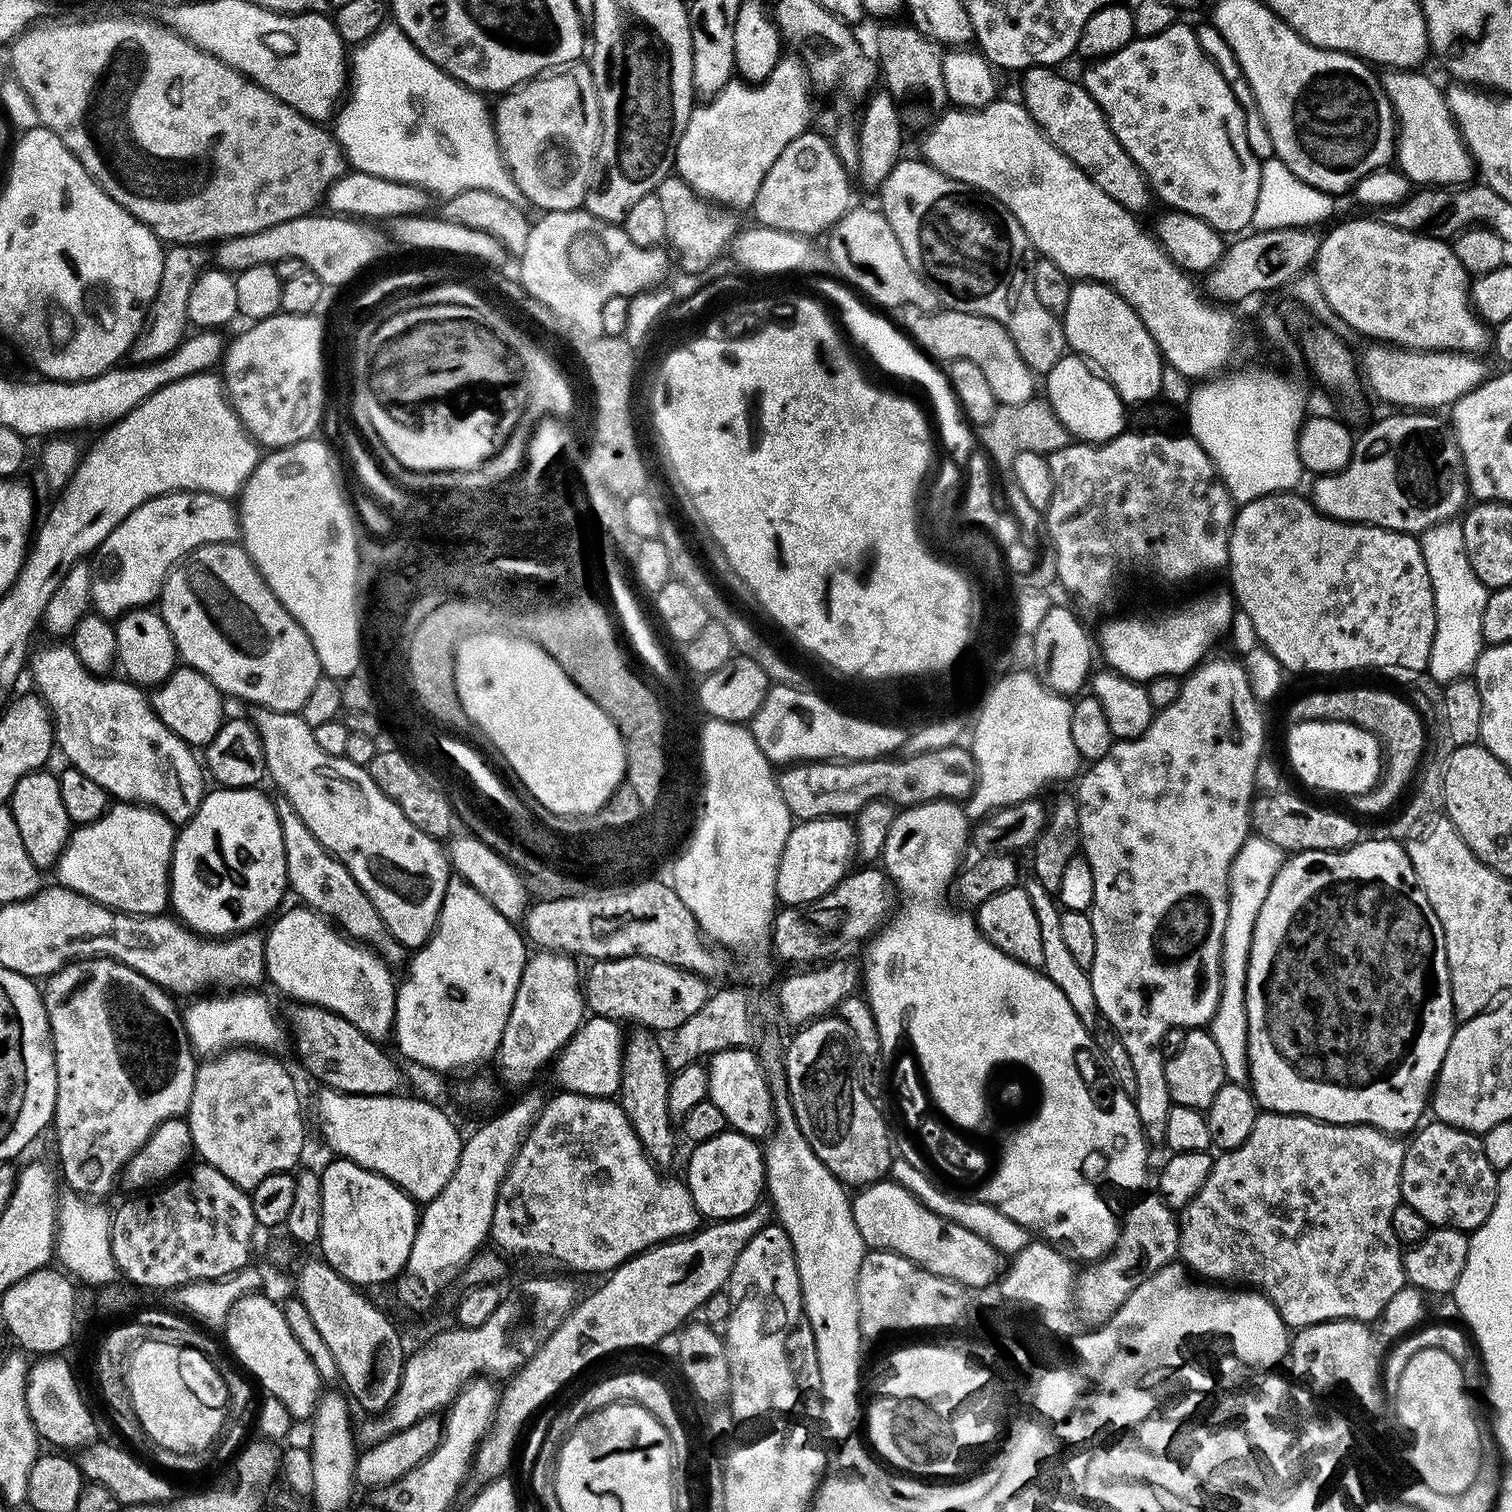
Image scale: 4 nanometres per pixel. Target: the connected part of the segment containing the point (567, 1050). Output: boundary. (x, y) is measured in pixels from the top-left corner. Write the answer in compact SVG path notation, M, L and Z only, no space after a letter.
M589 1015L576 1029L576 1033L568 1039L567 1044L560 1049L555 1057L556 1080L559 1087L566 1092L577 1092L587 1096L602 1096L612 1098L620 1090L620 1071L624 1065L624 1045L626 1043L625 1033L620 1033L621 1025L615 1020L605 1016Z

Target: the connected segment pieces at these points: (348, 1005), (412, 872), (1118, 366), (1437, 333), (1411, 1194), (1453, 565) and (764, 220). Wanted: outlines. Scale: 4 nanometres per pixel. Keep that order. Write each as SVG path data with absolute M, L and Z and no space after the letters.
M307 906L299 907L289 912L281 911L271 921L272 929L264 936L264 970L267 979L272 979L273 986L281 988L286 995L293 996L293 1001L317 1004L319 1008L336 1012L370 1037L387 1037L391 1033L392 1019L396 1013L397 981L392 980L393 969L384 963L379 952L349 938L343 931L333 927L323 915Z
M259 706L253 707L251 712L251 722L256 728L256 733L260 735L260 741L262 742L267 779L269 781L272 779L276 783L277 790L284 795L283 799L295 810L298 818L302 818L302 822L306 822L306 830L310 830L310 834L314 834L314 838L318 838L318 842L323 848L331 856L336 857L338 862L342 862L342 866L346 866L346 870L350 870L354 882L366 894L366 898L370 898L370 902L374 902L374 910L378 910L382 922L388 928L389 936L393 936L398 943L404 945L405 949L408 950L424 947L428 943L432 931L436 928L436 920L440 916L440 906L444 901L446 886L450 879L450 865L441 841L437 837L418 830L418 826L414 826L414 822L410 822L410 818L406 818L406 814L402 814L402 810L398 810L398 806L394 802L390 802L390 798L386 798L386 794L382 794L378 790L378 786L374 782L374 778L370 778L367 768L354 766L354 762L350 762L344 756L326 754L326 750L322 750L322 746L318 746L318 742L314 742L313 728L304 721L303 715L294 712L275 712L269 708Z
M1095 282L1073 283L1070 290L1070 302L1066 302L1062 323L1068 339L1068 348L1095 365L1104 379L1111 384L1113 390L1120 395L1125 405L1135 406L1151 402L1160 396L1162 370L1166 367L1160 355L1160 348L1146 330L1146 326L1142 326L1142 318L1138 318L1135 310L1113 288L1108 287L1107 284Z
M1383 219L1376 220L1344 220L1341 224L1336 224L1327 233L1323 233L1320 241L1320 249L1316 255L1314 265L1314 279L1316 285L1322 290L1326 302L1330 306L1333 317L1344 324L1349 324L1356 332L1361 332L1364 336L1372 336L1373 341L1387 342L1402 348L1411 348L1418 352L1467 352L1469 354L1483 353L1483 348L1487 349L1490 344L1490 328L1473 308L1470 299L1470 273L1458 262L1454 254L1451 243L1436 239L1435 236L1422 236L1418 232L1407 232L1401 228L1395 228L1385 224Z
M1425 1123L1411 1137L1413 1140L1407 1141L1400 1175L1400 1199L1413 1207L1430 1226L1457 1228L1460 1232L1471 1234L1484 1225L1486 1218L1490 1218L1494 1210L1500 1185L1498 1169L1490 1166L1490 1161L1486 1159L1484 1141L1477 1133L1467 1132L1449 1124L1431 1123L1428 1125Z
M1459 519L1444 520L1440 524L1431 524L1425 532L1419 533L1422 558L1426 562L1426 570L1430 574L1430 582L1434 590L1434 606L1436 607L1436 633L1430 650L1430 662L1426 669L1427 675L1432 675L1440 686L1449 684L1452 680L1465 679L1475 669L1476 660L1484 651L1486 645L1482 638L1482 610L1486 607L1489 589L1474 574L1470 562L1466 558L1466 542L1464 541L1464 526Z
M815 130L806 131L778 154L778 162L762 178L751 215L756 215L755 223L765 228L815 238L819 232L827 233L847 214L853 203L852 184L848 179L850 173L839 160L833 141L827 135L819 136Z

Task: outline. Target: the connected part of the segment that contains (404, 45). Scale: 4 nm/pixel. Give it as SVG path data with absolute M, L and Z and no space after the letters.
M392 22L385 23L383 28L378 29L367 42L359 45L353 52L356 53L351 53L350 56L350 96L352 92L352 100L345 99L343 101L342 107L335 117L335 120L337 120L336 128L334 127L334 135L336 141L340 143L340 147L344 149L347 163L351 165L355 171L413 184L419 188L425 188L426 191L440 198L447 198L454 194L462 194L462 190L490 190L490 194L498 194L498 198L506 198L506 202L514 202L518 205L525 203L522 190L518 190L518 186L506 166L504 156L500 153L500 147L496 141L494 116L490 111L490 104L484 101L487 99L485 99L481 93L474 92L464 84L457 82L454 77L447 76L439 66L427 60L427 58L414 47L412 39Z

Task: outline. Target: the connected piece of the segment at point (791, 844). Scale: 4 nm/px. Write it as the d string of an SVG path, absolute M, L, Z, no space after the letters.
M823 816L817 820L799 821L786 838L776 879L776 895L784 906L809 904L831 890L853 867L856 853L856 830L851 819Z

